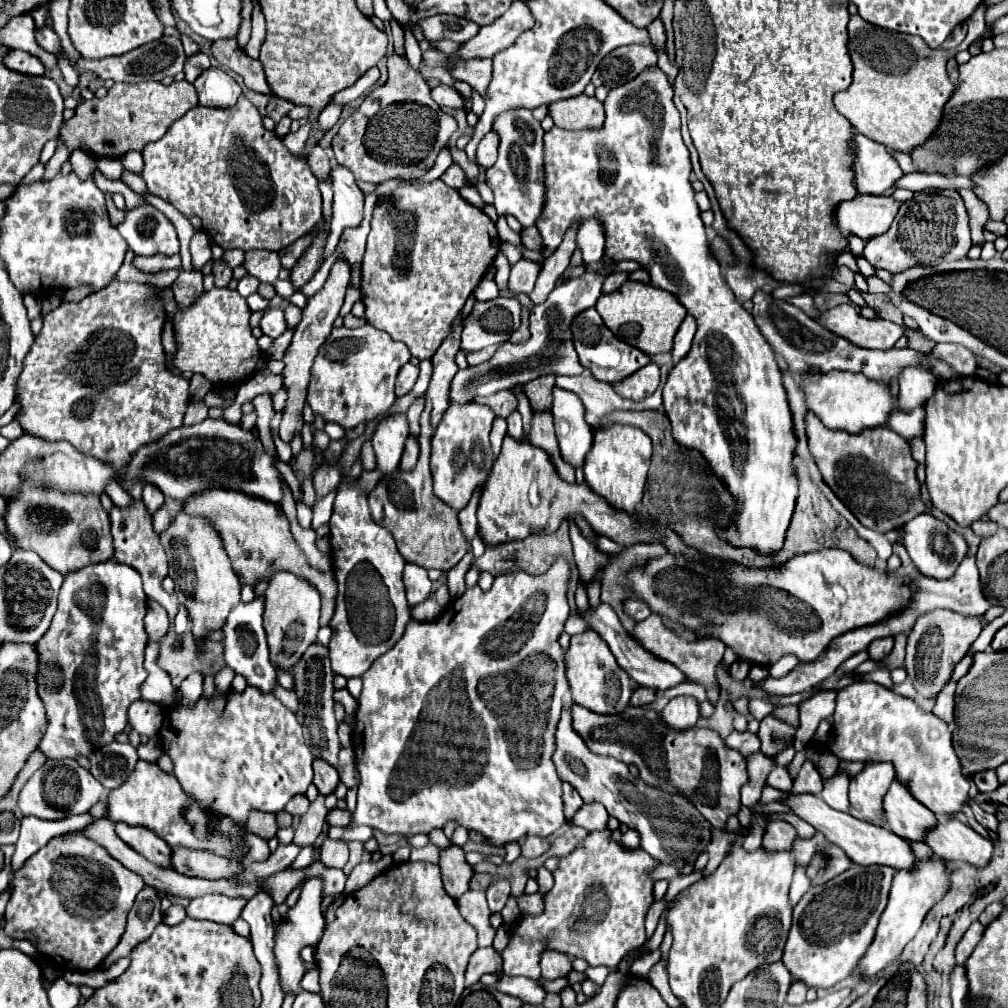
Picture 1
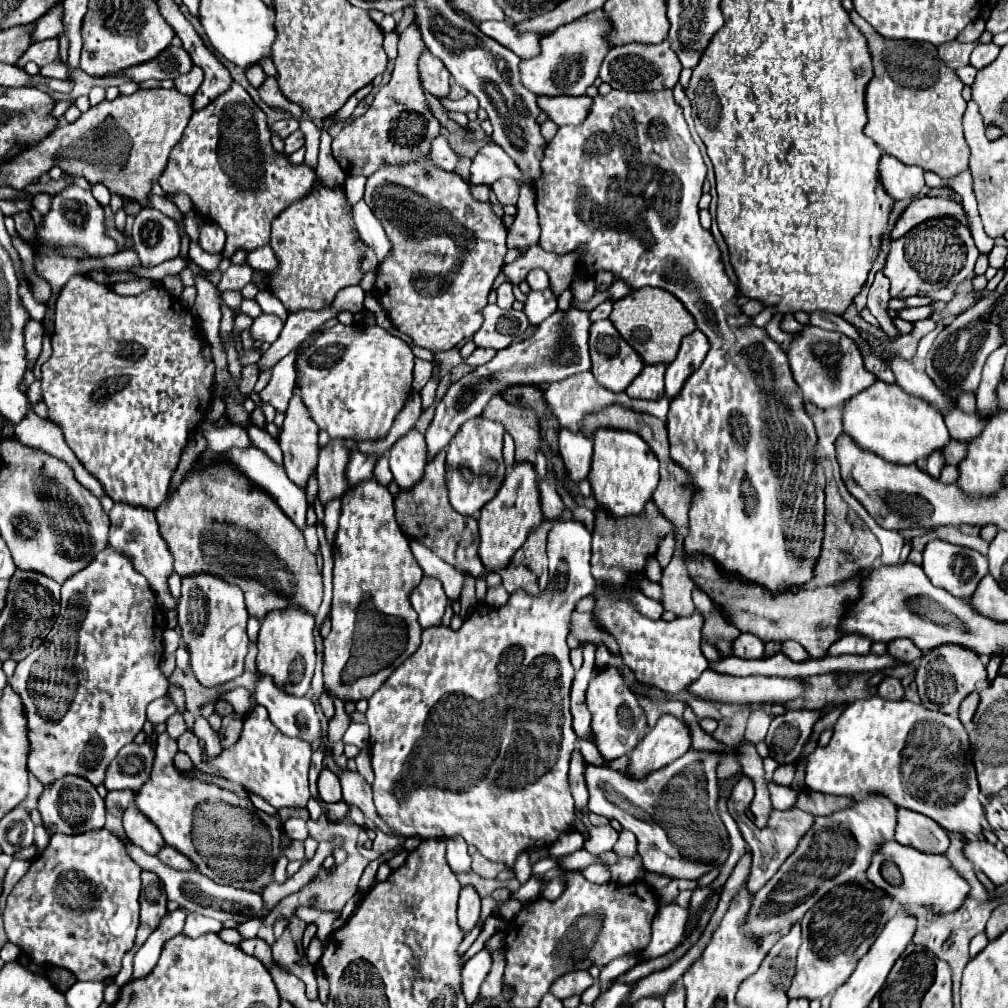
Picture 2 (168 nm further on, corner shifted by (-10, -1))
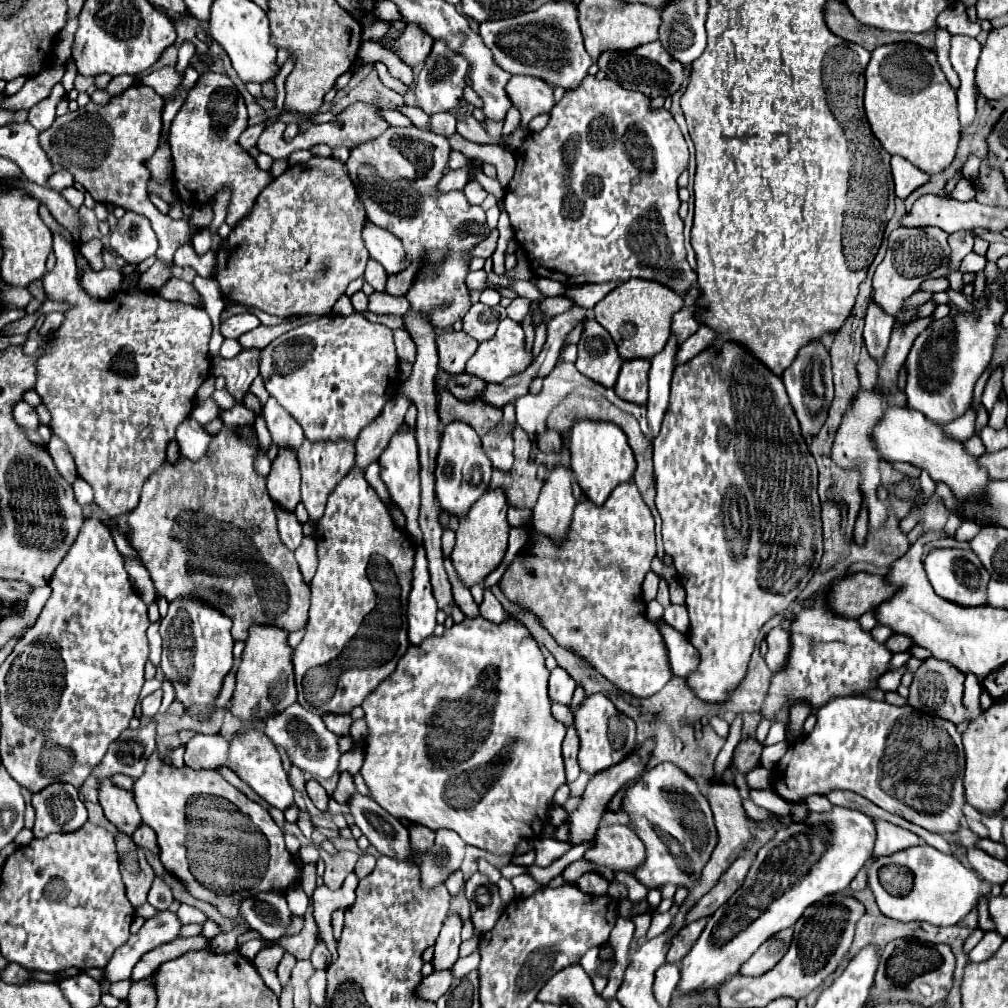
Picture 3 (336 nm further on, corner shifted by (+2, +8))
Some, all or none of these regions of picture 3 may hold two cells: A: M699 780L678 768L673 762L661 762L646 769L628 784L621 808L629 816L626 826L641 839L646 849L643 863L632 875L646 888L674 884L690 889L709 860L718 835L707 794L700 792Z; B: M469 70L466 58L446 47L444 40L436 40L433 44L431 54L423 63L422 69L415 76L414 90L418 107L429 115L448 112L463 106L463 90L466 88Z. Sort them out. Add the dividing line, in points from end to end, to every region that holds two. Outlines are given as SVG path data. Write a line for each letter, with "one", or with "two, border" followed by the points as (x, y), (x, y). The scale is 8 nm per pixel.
A: one
B: one

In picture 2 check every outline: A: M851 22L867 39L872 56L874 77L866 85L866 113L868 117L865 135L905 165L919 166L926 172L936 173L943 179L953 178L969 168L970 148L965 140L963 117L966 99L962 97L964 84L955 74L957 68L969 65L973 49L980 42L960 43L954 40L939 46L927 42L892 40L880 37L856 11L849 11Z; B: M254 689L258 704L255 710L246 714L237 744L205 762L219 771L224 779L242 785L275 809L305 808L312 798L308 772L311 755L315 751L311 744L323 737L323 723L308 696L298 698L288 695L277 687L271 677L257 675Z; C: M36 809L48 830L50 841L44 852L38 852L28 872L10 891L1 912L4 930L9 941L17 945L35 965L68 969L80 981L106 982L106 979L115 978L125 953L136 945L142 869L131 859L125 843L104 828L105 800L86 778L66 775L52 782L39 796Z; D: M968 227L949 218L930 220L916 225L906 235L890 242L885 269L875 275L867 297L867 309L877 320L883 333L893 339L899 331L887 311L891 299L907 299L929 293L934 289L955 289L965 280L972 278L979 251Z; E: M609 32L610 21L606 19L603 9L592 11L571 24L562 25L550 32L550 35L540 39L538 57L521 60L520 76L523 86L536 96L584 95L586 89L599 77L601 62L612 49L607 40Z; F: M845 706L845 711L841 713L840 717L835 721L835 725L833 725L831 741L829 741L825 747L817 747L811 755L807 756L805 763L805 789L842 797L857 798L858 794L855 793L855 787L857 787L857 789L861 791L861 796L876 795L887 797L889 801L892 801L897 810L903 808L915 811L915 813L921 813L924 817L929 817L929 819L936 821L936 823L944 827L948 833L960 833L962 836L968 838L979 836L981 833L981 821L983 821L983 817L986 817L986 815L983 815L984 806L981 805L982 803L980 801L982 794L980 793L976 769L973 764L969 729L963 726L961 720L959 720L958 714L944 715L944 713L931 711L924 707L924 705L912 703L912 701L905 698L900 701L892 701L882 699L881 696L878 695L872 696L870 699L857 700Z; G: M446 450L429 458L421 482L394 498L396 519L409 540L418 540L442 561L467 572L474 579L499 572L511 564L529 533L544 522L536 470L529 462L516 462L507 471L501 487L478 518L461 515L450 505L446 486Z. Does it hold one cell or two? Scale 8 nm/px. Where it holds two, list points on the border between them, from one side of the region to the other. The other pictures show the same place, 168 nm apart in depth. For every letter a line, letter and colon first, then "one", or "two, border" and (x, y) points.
A: two, border (937, 46), (937, 55), (954, 70)
B: two, border (257, 704), (266, 710), (268, 719), (280, 732), (287, 736), (300, 737), (310, 744)
C: two, border (103, 828), (73, 834), (53, 833), (50, 836)
D: two, border (883, 271), (882, 273), (889, 282), (889, 295), (892, 298)
E: one
F: one
G: two, border (477, 519), (479, 544), (476, 554), (486, 573)

